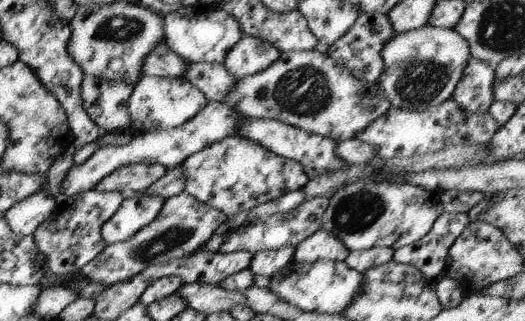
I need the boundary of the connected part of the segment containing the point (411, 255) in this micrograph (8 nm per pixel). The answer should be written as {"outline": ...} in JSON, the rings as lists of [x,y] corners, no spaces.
{"outline":[[[442,212],[422,239],[393,250],[391,260],[412,266],[425,278],[435,278],[444,270],[448,248],[467,225],[465,214]]]}

